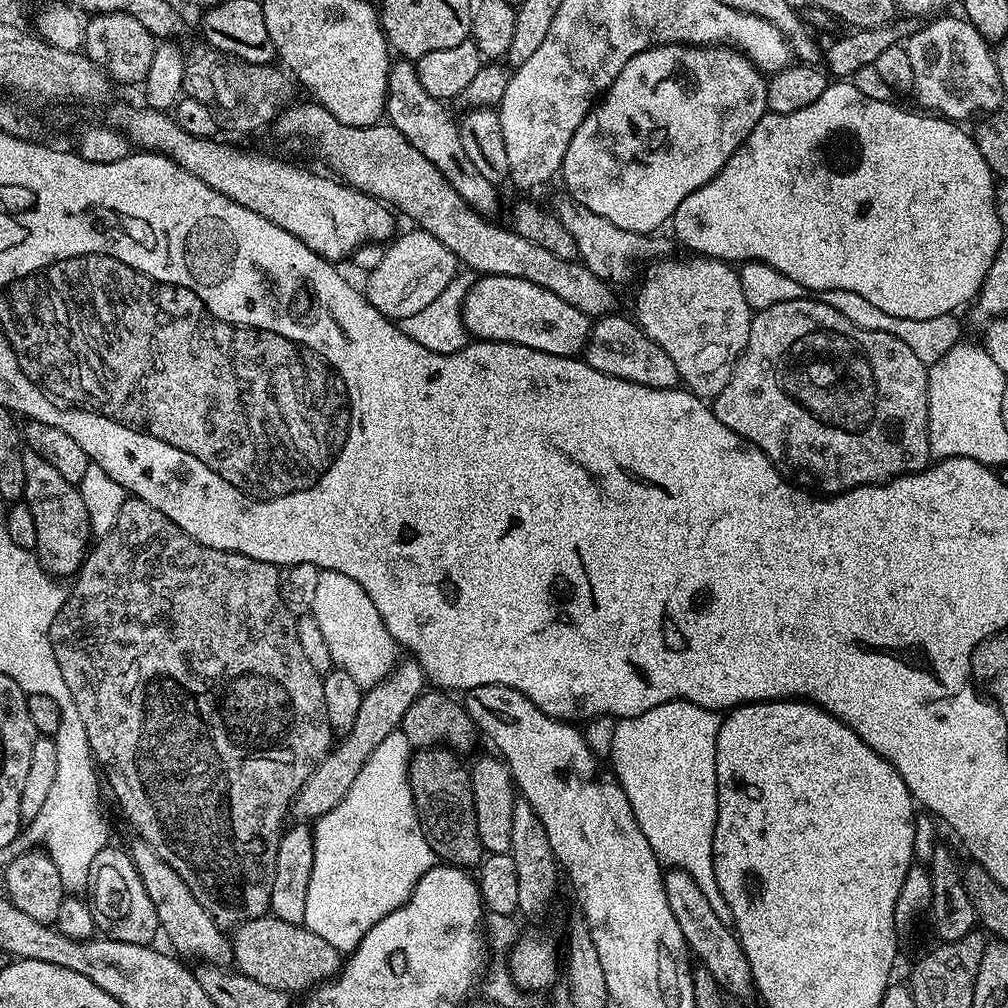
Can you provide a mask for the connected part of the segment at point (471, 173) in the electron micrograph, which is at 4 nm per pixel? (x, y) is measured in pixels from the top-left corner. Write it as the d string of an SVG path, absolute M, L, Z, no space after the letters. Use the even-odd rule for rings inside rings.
M400 58L389 67L388 89L384 111L387 123L394 125L403 136L430 162L434 162L437 170L444 175L446 182L458 190L458 194L469 204L474 211L485 218L495 217L495 212L500 208L500 192L495 183L487 180L485 175L470 162L465 147L462 146L460 125L457 117L448 116L449 105L443 100L426 94L422 82L418 82L416 65L407 58Z

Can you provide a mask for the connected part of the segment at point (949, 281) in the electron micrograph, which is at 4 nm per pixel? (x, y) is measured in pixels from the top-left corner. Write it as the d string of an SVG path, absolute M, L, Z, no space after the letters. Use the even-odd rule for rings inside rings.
M856 82L829 83L828 88L822 90L822 98L818 98L818 102L810 102L810 106L794 110L794 114L765 112L742 146L734 150L730 162L722 166L720 173L682 201L682 206L678 206L671 218L670 228L689 248L689 253L729 262L757 260L778 270L778 274L786 274L786 278L798 282L798 286L806 286L812 294L834 290L853 292L858 294L858 298L866 298L870 306L878 306L878 310L885 314L894 314L894 318L921 320L955 313L955 308L962 307L967 300L968 303L975 301L998 254L1000 241L1006 236L1006 229L1001 226L998 210L994 206L997 181L992 168L986 158L982 158L982 150L978 150L975 139L969 133L967 136L959 123L920 110L907 112L892 100L866 98L863 87L852 83Z

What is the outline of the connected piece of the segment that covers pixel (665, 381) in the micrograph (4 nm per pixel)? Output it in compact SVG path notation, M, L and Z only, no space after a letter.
M605 314L595 321L588 335L588 345L584 347L582 359L594 370L607 376L622 378L634 382L638 386L651 388L675 388L681 383L678 366L674 366L674 358L654 342L640 329L635 319L617 314Z

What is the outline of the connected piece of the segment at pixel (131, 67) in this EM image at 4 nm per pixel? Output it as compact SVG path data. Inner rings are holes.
M98 12L89 15L84 25L84 55L103 68L117 85L139 85L147 78L157 45L157 37L152 36L150 30L146 30L146 26L130 14Z

